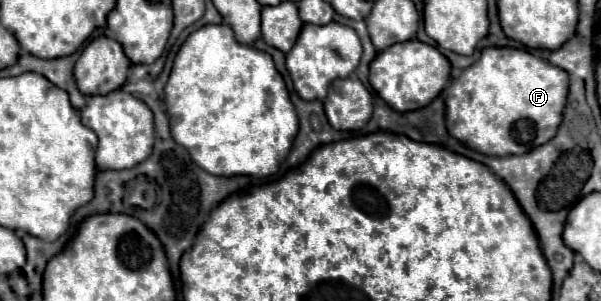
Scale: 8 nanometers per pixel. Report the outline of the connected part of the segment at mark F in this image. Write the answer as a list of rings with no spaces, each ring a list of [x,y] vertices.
[[[489,47],[483,49],[479,61],[463,69],[457,79],[445,89],[445,107],[447,107],[447,131],[463,141],[467,147],[483,155],[519,155],[527,153],[543,143],[547,143],[555,133],[563,117],[563,107],[567,99],[567,73],[549,61],[543,61],[531,55],[525,49],[513,47]]]

